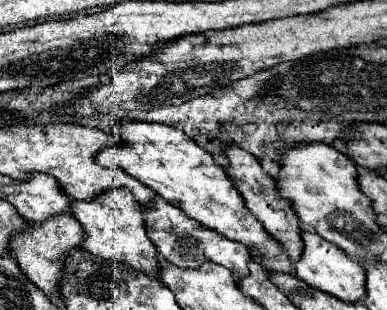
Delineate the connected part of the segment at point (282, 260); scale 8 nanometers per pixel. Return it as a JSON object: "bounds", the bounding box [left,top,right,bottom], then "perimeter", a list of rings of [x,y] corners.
{"bounds":[97,118,293,274],"perimeter":[[[127,118],[119,120],[121,124],[115,124],[115,128],[109,130],[109,134],[117,140],[113,146],[107,146],[97,152],[97,164],[125,170],[127,174],[149,186],[153,192],[163,196],[167,202],[181,208],[189,218],[197,220],[199,224],[217,230],[229,240],[237,240],[245,246],[257,248],[257,252],[263,256],[263,264],[271,270],[293,274],[293,264],[289,262],[289,258],[285,258],[281,246],[277,246],[277,242],[273,242],[273,238],[265,234],[265,228],[261,228],[261,224],[257,224],[249,210],[245,210],[241,194],[237,194],[237,190],[229,186],[225,170],[215,164],[213,156],[207,150],[199,148],[179,128],[157,122],[135,122]]]}

